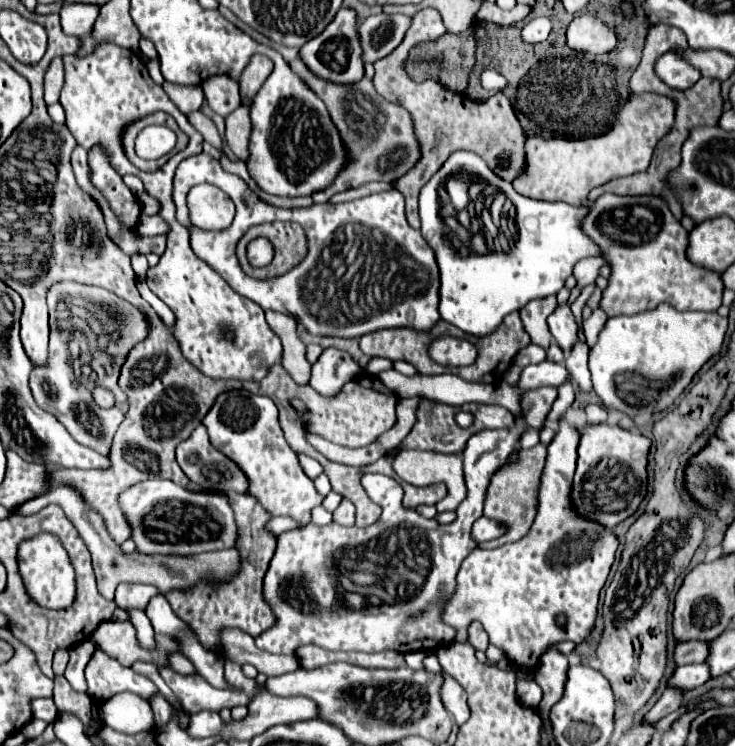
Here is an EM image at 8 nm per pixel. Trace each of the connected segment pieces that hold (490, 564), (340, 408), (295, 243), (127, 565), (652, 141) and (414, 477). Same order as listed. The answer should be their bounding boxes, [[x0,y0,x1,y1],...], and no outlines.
[[443,417,617,671],[255,365,395,487],[237,221,307,279],[15,487,241,599],[513,93,675,205],[393,449,465,512]]

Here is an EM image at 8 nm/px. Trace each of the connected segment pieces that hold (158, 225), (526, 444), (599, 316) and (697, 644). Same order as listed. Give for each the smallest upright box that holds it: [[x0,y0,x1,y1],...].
[[137,215,167,235],[519,428,539,449],[583,308,608,348],[673,641,709,667]]

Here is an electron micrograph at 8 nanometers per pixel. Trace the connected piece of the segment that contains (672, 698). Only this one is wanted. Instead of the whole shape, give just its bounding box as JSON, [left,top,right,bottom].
[643,689,683,725]

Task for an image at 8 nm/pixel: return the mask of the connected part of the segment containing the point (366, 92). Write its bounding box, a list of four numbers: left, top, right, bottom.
[277,45,419,203]

